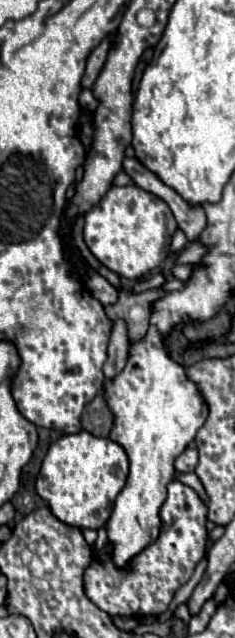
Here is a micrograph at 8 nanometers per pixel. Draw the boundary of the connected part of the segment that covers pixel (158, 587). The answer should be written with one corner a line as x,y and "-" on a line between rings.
181,481
169,483
169,495
159,511
161,533
145,551
129,561
129,567
121,571
113,563
113,547
107,543
103,549
93,549
93,563
85,569
85,595
101,607
105,613
121,617
147,617
167,611
175,591
189,581
195,565
205,553
207,545
207,507
201,497

